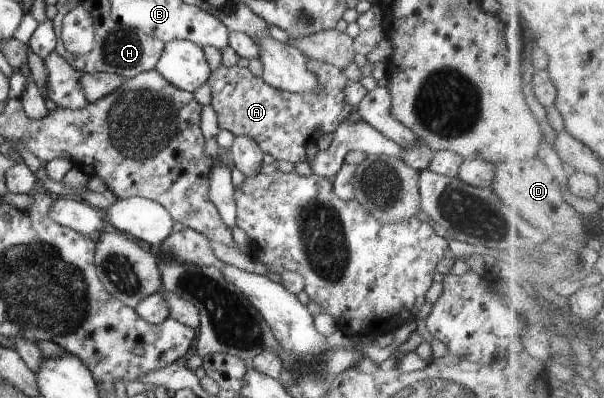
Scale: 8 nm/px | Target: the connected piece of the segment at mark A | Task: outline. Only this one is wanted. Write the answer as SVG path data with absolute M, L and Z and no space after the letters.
M308 59L308 69L319 79L320 88L317 93L290 93L269 86L262 78L253 76L248 68L238 65L217 67L208 78L212 90L210 105L215 109L220 130L229 130L234 136L245 135L253 138L264 153L269 153L275 160L287 160L291 164L307 160L305 149L307 144L315 144L329 131L336 131L337 127L347 119L354 107L345 100L345 86L349 81L340 68L336 66Z

